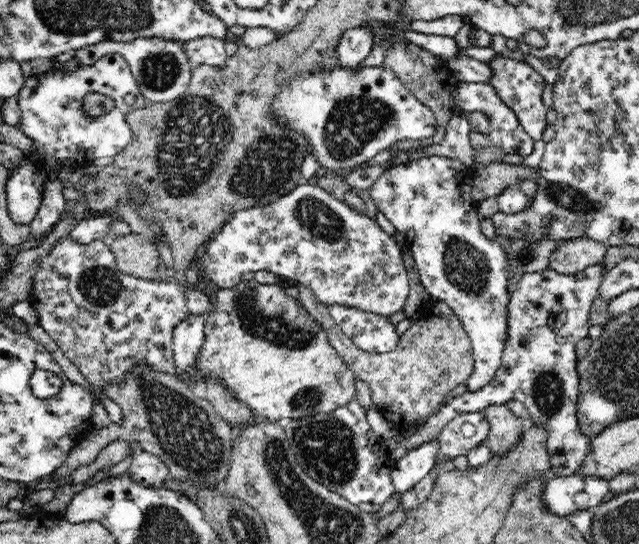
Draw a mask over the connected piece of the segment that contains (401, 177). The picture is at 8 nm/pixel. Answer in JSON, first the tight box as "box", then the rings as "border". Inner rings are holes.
{"box":[369,156,523,392],"border":[[[424,156],[422,158],[414,159],[407,163],[394,165],[386,169],[379,177],[378,180],[369,188],[369,193],[371,194],[374,204],[377,209],[384,214],[388,220],[395,226],[396,231],[404,234],[404,244],[403,248],[410,250],[416,261],[416,269],[419,271],[420,281],[422,286],[426,289],[428,295],[434,297],[438,301],[443,301],[452,311],[456,314],[463,324],[466,334],[469,336],[474,357],[474,370],[473,374],[466,380],[465,385],[470,392],[476,392],[482,390],[486,384],[491,384],[496,377],[496,372],[500,369],[500,362],[502,362],[502,350],[506,346],[506,336],[508,336],[508,319],[509,319],[509,286],[513,281],[516,280],[519,273],[521,272],[521,265],[523,265],[523,260],[518,261],[510,260],[510,256],[506,254],[506,250],[494,240],[488,240],[480,228],[480,220],[478,218],[477,203],[474,202],[472,198],[471,185],[473,182],[472,174],[474,168],[470,166],[465,166],[459,159],[444,157],[444,156]]]}

